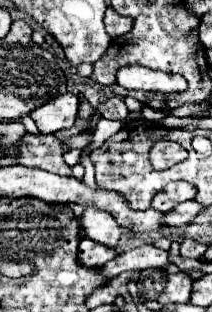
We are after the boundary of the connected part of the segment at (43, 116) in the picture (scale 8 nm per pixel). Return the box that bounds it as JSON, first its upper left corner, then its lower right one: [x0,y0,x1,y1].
[30,92,80,134]

